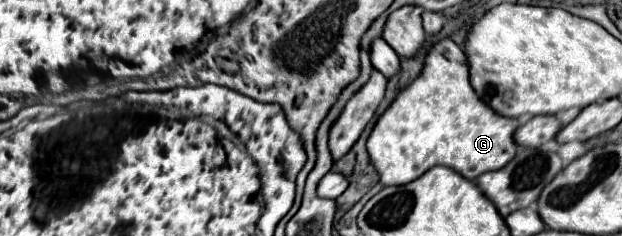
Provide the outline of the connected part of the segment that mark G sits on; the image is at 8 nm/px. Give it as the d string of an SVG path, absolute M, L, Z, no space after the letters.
M446 37L434 43L434 47L426 55L422 73L406 89L402 89L392 101L392 105L378 117L366 147L382 185L406 185L418 179L434 165L450 167L466 179L474 181L482 173L502 169L504 165L508 165L508 161L512 161L518 149L514 141L516 127L516 119L496 115L484 101L478 99L468 81L468 63L464 51L452 39Z

